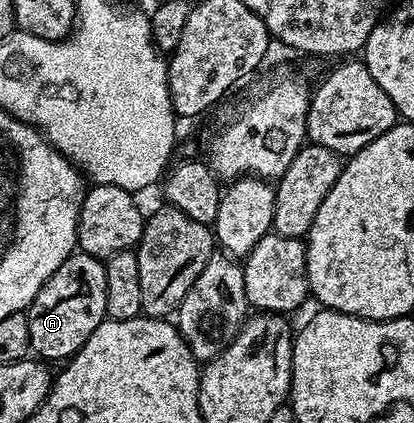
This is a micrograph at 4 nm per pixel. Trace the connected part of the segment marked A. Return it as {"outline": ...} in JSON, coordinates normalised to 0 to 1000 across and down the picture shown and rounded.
{"outline":[[[174,598],[99,674],[89,702],[65,728],[75,827],[97,851],[169,851],[205,816],[234,768],[258,752],[254,730],[254,622],[220,603]]]}

